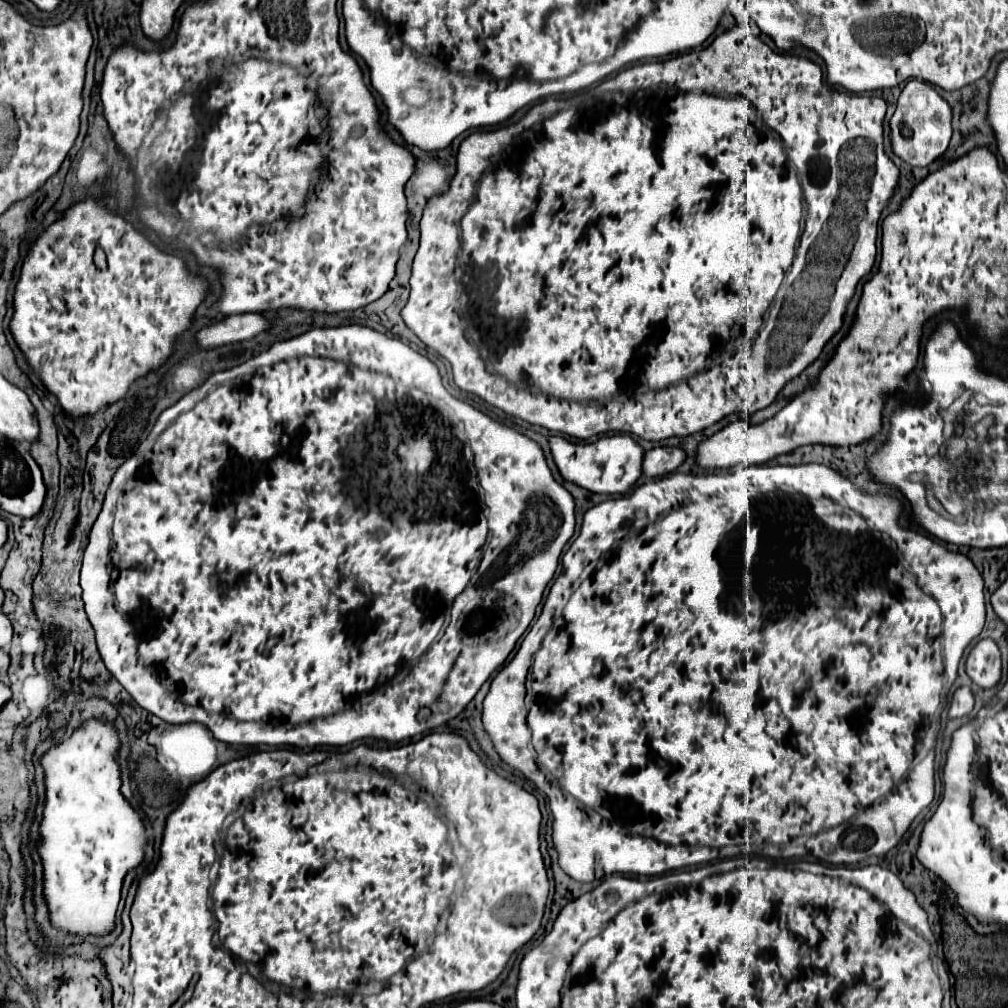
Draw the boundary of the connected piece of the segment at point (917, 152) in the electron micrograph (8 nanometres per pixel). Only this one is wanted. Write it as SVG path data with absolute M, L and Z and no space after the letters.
M911 80L907 82L897 100L897 110L889 126L891 126L893 154L911 166L929 166L935 158L939 158L947 150L951 138L951 108L935 92L933 86L923 84L919 80Z

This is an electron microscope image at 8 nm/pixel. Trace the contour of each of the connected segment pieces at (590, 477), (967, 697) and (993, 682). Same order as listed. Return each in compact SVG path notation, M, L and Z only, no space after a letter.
M627 434L603 436L595 442L569 442L563 436L551 436L549 446L563 480L573 482L589 492L625 494L643 474L645 450Z
M963 686L959 688L955 694L953 694L953 702L951 702L951 708L949 708L949 718L965 718L971 714L973 710L973 694L971 694L971 688Z
M981 640L965 662L967 674L973 680L973 684L981 686L983 690L995 688L1001 682L1003 676L1003 664L1001 664L1001 652L993 640Z

